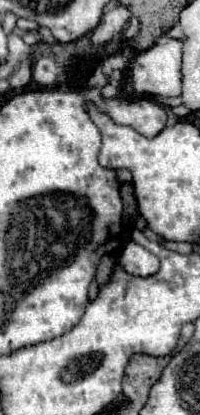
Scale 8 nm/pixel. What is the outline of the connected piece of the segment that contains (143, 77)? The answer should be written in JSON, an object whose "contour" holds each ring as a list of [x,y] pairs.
{"contour":[[[160,39],[136,55],[130,81],[138,95],[176,97],[182,91],[182,41]]]}

